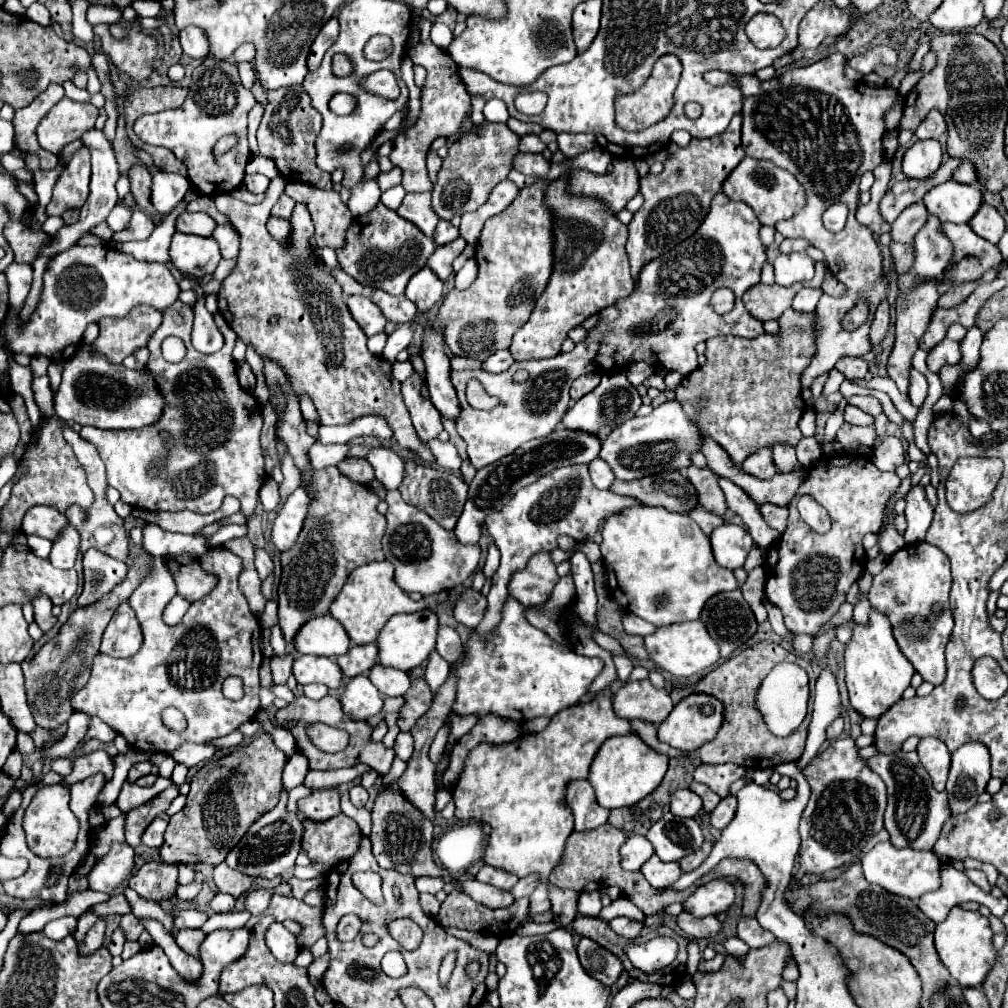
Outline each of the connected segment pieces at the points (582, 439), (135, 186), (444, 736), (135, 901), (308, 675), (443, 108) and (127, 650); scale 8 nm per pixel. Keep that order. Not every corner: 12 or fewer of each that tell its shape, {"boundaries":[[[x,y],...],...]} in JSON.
{"boundaries":[[[559,426],[481,468],[455,526],[477,544],[487,514],[539,476],[599,456],[595,434]],[[133,164],[127,172],[131,194],[141,210],[159,214],[149,206],[151,172],[143,164]],[[449,725],[437,732],[429,750],[430,760],[437,765],[448,741]],[[123,888],[131,912],[137,918],[157,918],[171,932],[173,920],[153,900]],[[299,656],[293,676],[299,684],[337,688],[343,678],[337,662]],[[431,40],[407,52],[427,68],[417,124],[389,160],[405,192],[431,192],[425,156],[461,132],[471,96],[459,66]],[[127,602],[111,618],[101,652],[127,658],[143,644],[141,626]]]}

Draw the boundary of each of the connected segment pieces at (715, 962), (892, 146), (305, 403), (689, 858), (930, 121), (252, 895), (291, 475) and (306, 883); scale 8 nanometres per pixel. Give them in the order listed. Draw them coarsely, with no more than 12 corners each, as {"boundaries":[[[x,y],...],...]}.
{"boundaries":[[[717,953],[711,960],[701,960],[698,970],[719,970],[726,955]],[[887,130],[883,136],[883,154],[891,160],[897,150],[897,138]],[[299,394],[301,412],[305,418],[319,422],[309,394]],[[705,840],[699,850],[679,860],[683,872],[699,868],[707,860],[713,842]],[[931,112],[915,130],[917,138],[939,138],[945,132],[941,112]],[[255,888],[245,898],[245,910],[253,916],[267,910],[275,888]],[[289,452],[283,454],[281,500],[299,488],[299,470]],[[292,877],[287,881],[294,898],[303,898],[311,888],[323,888],[325,878],[299,880]]]}

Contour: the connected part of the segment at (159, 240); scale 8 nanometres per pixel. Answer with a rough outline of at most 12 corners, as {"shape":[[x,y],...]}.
{"shape":[[182,200],[143,242],[113,242],[113,248],[137,260],[169,262],[175,218],[186,210]]}

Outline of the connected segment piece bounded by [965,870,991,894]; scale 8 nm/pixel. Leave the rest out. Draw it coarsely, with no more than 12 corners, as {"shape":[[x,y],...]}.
{"shape":[[965,870],[971,882],[975,882],[987,894],[991,884],[981,870]]}

